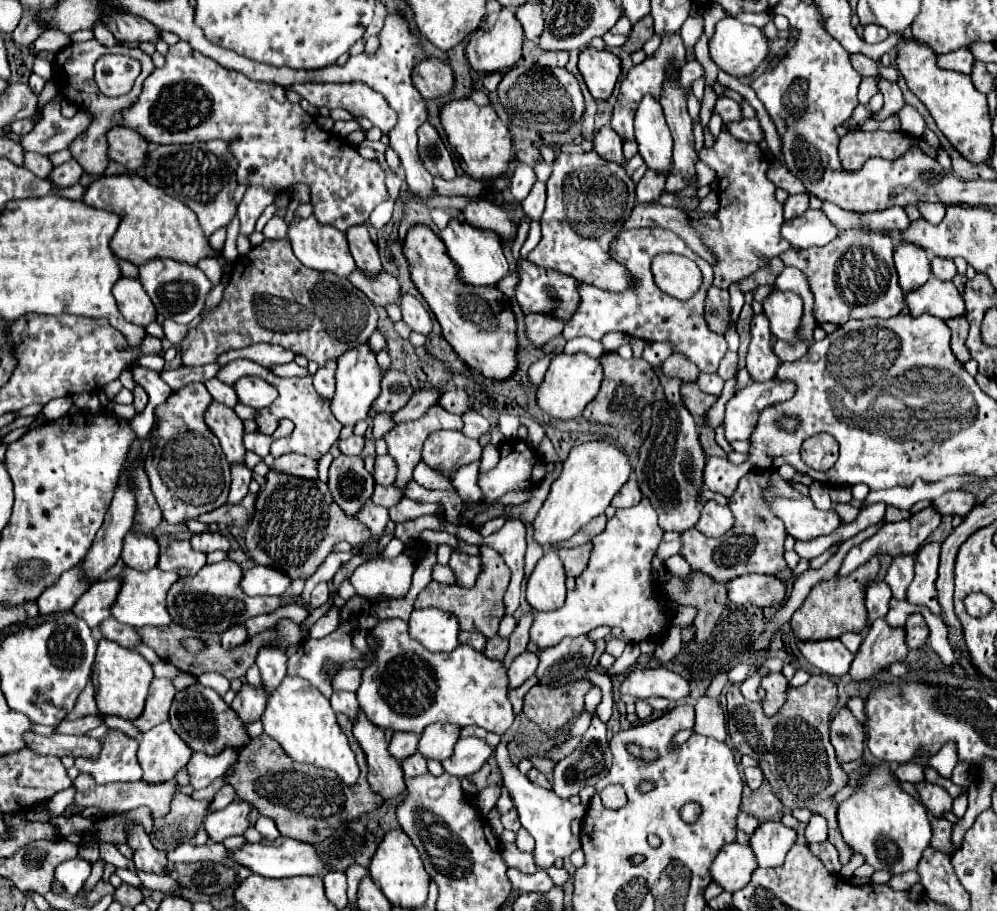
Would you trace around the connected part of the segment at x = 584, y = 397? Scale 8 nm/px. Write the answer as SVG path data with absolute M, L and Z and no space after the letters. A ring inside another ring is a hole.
M583 353L577 355L557 355L551 359L551 365L545 373L541 387L537 389L537 405L543 413L557 421L569 421L583 413L587 403L599 393L599 385L603 379L603 371L597 359L591 359Z

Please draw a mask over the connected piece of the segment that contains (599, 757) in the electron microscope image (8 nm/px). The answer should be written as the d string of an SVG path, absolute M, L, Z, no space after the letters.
M593 687L585 695L585 711L591 715L591 725L589 725L587 733L583 735L581 743L577 745L577 749L569 757L565 757L563 761L559 761L555 765L555 771L553 771L553 791L561 799L569 799L571 795L579 795L579 791L583 787L595 785L595 779L601 779L611 769L611 753L609 753L609 747L607 747L607 739L605 739L607 723L601 721L599 715L597 715L597 705L599 703L601 703L601 689Z

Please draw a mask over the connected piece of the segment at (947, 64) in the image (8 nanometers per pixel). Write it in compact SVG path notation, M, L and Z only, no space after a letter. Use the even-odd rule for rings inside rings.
M959 49L959 51L947 53L947 55L939 55L937 63L943 69L953 69L953 71L959 71L959 73L971 73L975 57L969 49Z

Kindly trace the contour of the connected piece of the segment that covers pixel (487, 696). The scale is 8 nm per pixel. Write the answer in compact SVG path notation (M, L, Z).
M403 619L379 621L371 629L371 635L379 641L379 647L373 651L373 657L365 655L369 665L361 671L363 681L357 689L357 699L367 719L377 727L409 731L417 735L421 735L431 723L455 723L459 727L479 725L497 735L503 735L511 727L515 717L507 699L507 671L501 661L491 661L467 645L459 645L451 653L431 653L409 637L407 623Z

